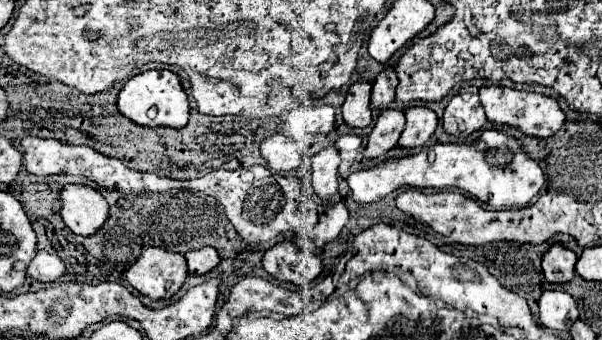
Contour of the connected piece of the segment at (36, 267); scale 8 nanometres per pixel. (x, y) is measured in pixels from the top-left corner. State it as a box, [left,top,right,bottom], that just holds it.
[26,249,64,281]

